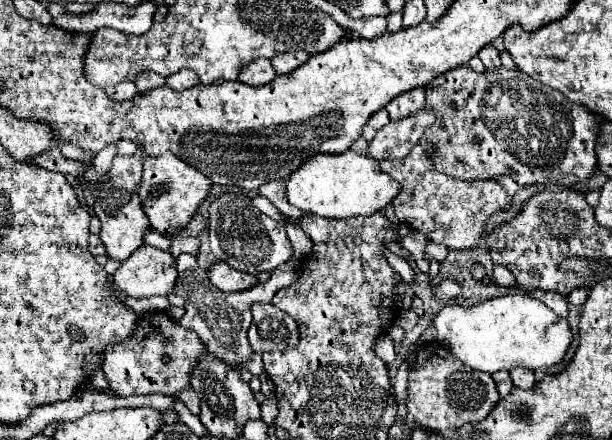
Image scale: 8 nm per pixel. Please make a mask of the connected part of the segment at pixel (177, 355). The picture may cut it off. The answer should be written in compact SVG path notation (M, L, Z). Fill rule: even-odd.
M149 311L139 317L129 339L105 347L103 355L103 373L109 381L109 389L113 391L113 395L177 395L183 389L191 387L193 371L199 365L201 357L207 355L207 345L199 339L197 333L193 333L193 329L181 327L169 313ZM163 353L169 355L169 363L161 361Z

